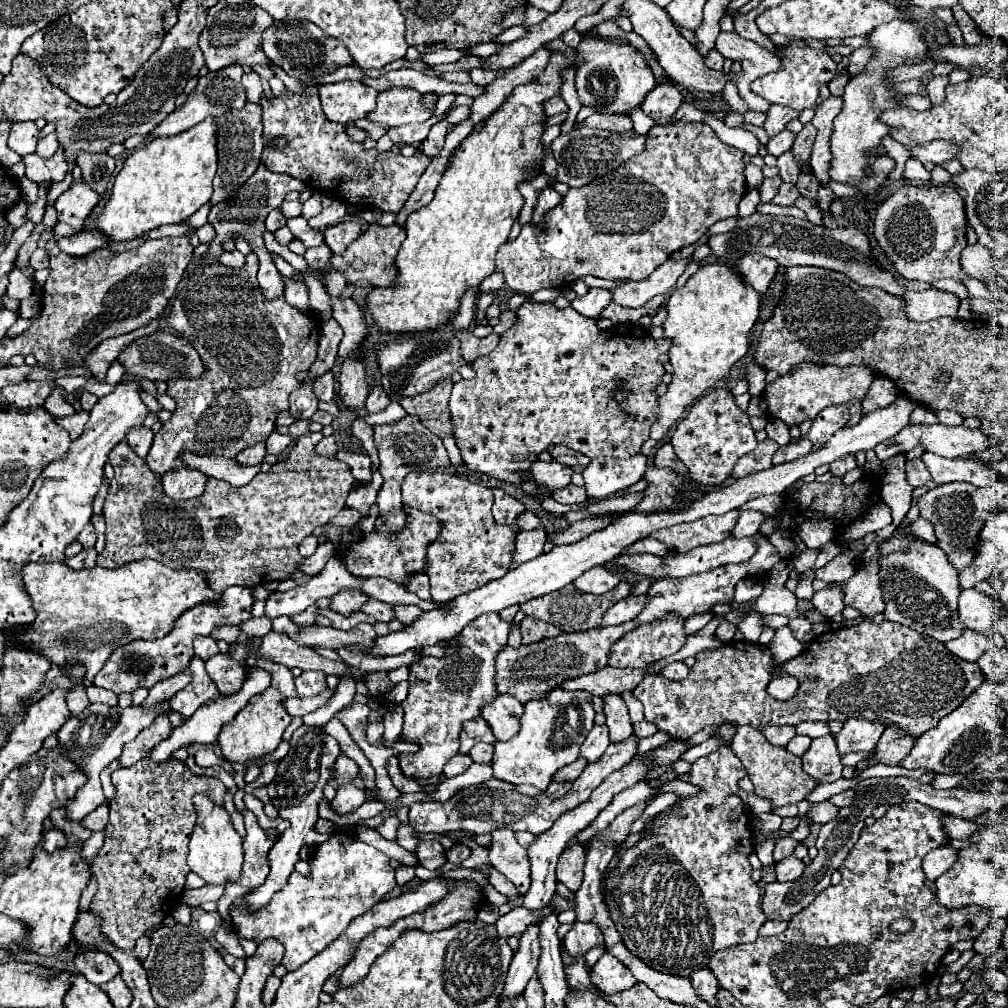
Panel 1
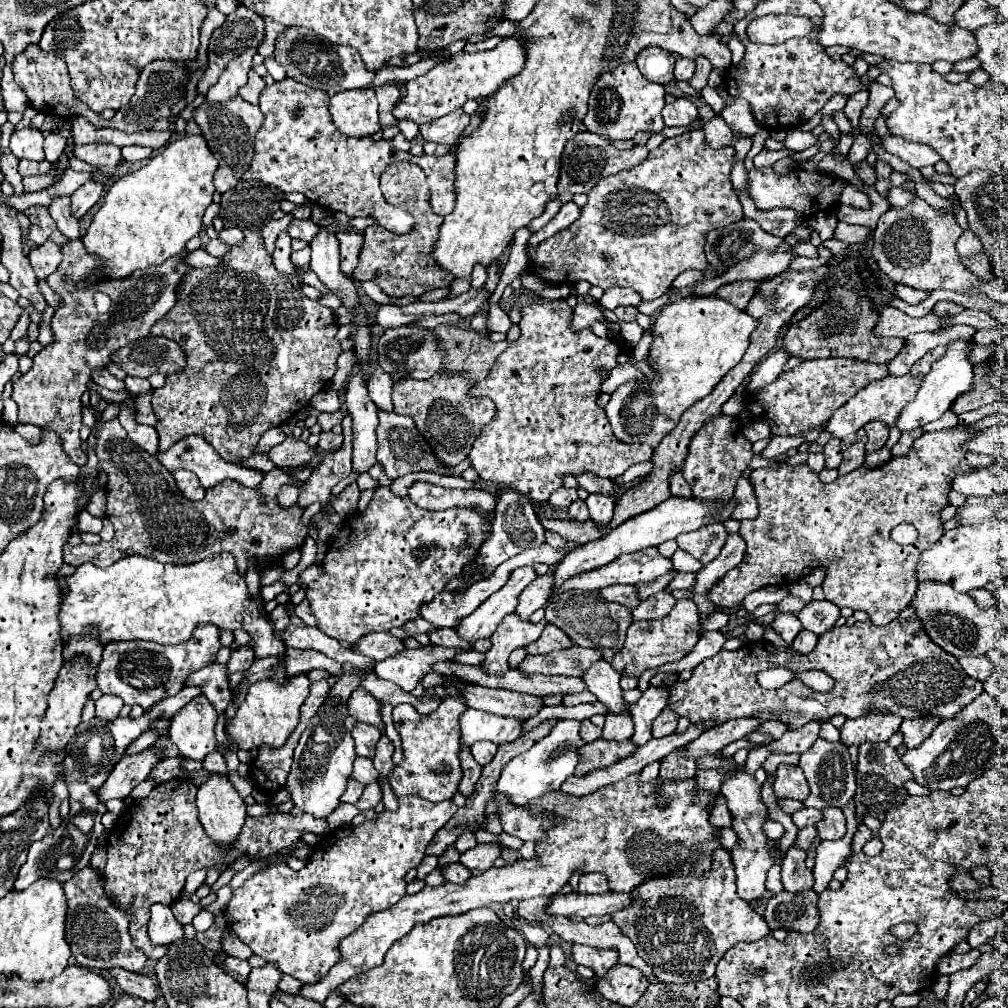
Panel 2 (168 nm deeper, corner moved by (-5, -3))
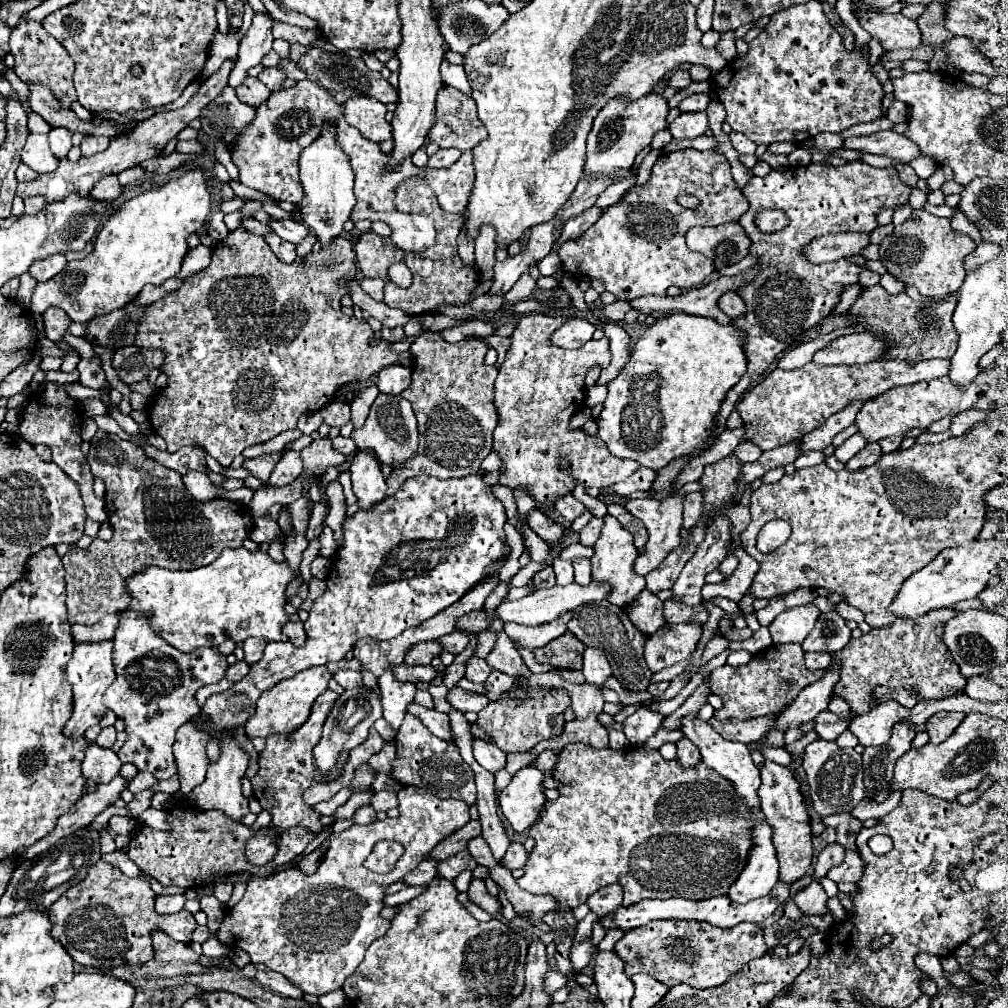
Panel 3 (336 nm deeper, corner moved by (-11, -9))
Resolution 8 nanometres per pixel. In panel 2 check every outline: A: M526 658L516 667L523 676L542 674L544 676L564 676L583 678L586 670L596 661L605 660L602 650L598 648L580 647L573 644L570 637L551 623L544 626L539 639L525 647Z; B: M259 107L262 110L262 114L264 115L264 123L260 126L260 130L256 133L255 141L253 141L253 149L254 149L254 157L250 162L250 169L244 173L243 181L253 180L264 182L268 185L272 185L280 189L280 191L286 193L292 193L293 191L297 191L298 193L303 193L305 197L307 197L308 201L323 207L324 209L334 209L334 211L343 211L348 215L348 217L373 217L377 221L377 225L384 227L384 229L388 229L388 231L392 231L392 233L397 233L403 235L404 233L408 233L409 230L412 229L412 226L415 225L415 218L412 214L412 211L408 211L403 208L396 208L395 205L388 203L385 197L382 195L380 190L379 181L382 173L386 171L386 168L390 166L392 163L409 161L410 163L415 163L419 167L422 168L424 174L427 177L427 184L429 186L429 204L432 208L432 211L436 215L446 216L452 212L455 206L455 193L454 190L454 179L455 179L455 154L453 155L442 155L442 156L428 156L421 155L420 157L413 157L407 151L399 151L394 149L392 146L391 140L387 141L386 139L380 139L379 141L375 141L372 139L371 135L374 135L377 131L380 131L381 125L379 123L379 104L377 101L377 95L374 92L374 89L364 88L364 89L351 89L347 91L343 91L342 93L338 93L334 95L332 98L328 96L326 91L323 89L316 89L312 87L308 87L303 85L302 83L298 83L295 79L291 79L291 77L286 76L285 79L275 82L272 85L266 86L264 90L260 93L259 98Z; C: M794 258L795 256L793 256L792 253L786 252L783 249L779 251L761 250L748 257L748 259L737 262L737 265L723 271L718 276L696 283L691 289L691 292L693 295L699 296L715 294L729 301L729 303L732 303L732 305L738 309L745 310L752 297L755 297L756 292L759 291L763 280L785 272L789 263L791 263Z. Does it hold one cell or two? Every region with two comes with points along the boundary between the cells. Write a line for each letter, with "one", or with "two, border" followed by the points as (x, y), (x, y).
A: two, border (572, 643), (569, 647), (552, 650), (547, 653), (528, 654)
B: two, border (330, 97), (328, 100), (328, 112), (336, 128), (350, 136), (370, 136)
C: two, border (762, 280), (747, 278), (725, 282), (715, 294)

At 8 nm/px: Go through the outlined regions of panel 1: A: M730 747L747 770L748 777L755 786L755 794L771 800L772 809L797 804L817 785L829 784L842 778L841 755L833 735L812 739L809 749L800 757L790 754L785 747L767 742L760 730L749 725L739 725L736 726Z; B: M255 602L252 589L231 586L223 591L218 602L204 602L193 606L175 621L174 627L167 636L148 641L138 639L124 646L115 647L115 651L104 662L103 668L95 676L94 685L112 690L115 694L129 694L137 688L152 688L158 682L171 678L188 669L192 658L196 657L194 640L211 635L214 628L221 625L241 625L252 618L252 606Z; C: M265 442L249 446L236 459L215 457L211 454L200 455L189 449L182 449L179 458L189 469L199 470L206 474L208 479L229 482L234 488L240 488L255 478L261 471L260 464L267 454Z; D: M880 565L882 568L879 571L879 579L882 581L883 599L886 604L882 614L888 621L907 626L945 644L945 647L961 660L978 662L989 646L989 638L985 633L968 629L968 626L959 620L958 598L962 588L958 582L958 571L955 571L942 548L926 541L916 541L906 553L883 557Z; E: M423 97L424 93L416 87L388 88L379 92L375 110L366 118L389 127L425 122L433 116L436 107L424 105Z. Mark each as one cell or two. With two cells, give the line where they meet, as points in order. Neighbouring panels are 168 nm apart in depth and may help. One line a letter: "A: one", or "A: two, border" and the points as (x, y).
A: two, border (801, 757), (802, 769), (817, 784)
B: one
C: two, border (235, 460), (243, 465), (259, 465)
D: two, border (967, 629), (956, 638), (944, 643)
E: one

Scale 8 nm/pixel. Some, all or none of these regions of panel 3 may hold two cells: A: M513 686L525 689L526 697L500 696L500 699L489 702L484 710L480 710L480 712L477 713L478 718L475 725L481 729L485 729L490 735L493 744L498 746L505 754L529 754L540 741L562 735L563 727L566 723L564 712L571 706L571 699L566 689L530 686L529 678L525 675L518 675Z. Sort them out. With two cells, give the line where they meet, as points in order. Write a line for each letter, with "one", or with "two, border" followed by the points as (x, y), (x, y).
A: one

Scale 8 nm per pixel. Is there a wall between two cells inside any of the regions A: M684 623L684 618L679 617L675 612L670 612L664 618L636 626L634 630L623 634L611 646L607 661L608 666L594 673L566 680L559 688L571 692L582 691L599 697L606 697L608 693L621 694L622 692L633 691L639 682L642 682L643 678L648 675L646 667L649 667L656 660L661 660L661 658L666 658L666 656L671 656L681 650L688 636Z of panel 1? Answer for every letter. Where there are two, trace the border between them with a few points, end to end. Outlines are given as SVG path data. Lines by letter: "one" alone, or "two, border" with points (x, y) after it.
A: two, border (608, 665), (627, 667), (645, 668)

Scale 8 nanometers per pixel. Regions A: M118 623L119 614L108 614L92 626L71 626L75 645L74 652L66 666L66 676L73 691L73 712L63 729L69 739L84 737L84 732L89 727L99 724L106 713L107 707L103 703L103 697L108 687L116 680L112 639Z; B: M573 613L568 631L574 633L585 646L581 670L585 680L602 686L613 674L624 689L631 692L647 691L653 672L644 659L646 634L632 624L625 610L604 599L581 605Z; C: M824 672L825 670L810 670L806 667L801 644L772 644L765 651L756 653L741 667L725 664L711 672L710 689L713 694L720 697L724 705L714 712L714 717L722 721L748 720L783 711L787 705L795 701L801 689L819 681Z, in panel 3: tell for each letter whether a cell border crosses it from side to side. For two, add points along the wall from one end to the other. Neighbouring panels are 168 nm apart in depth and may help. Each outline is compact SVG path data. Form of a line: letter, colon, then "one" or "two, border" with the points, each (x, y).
A: two, border (111, 639), (93, 641), (75, 642)
B: two, border (585, 647), (599, 646), (604, 651), (613, 673)
C: one

